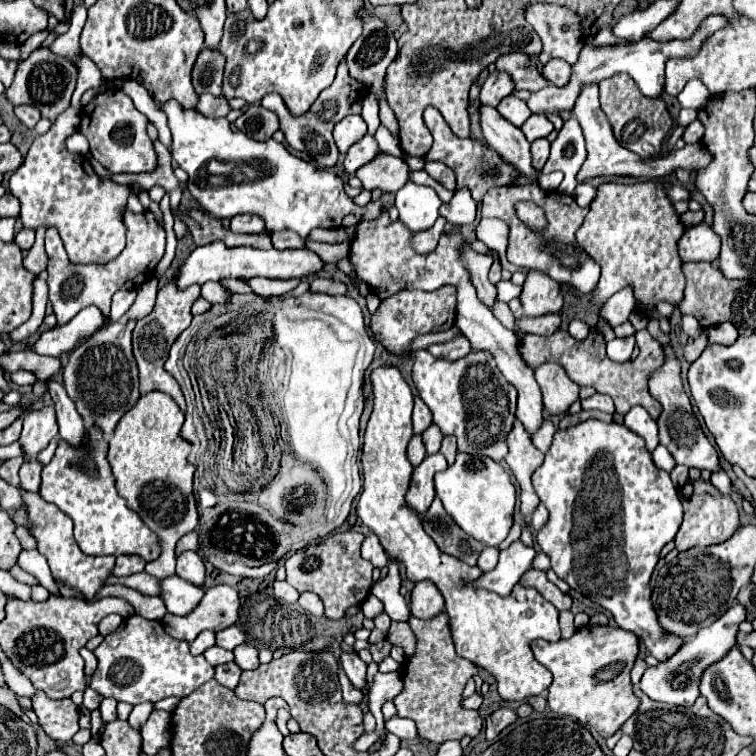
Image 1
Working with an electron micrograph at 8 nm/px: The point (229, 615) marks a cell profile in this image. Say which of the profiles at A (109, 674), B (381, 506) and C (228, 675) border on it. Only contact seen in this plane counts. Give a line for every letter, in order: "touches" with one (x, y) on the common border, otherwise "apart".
A: touches (171, 635)
B: apart
C: apart

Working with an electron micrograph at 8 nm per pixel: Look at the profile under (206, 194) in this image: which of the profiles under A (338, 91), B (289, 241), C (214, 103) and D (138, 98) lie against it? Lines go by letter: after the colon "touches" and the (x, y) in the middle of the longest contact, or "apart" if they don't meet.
A: touches (324, 168)
B: touches (289, 230)
C: touches (207, 115)
D: touches (166, 121)

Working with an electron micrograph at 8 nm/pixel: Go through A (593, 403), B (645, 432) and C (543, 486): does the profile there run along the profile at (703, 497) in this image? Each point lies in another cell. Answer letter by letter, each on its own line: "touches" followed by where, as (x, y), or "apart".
A: apart
B: apart
C: touches (682, 514)

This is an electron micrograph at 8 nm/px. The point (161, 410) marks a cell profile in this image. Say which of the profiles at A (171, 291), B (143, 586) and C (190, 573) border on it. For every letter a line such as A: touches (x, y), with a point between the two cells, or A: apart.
A: touches (167, 394)
B: touches (151, 575)
C: touches (176, 562)

